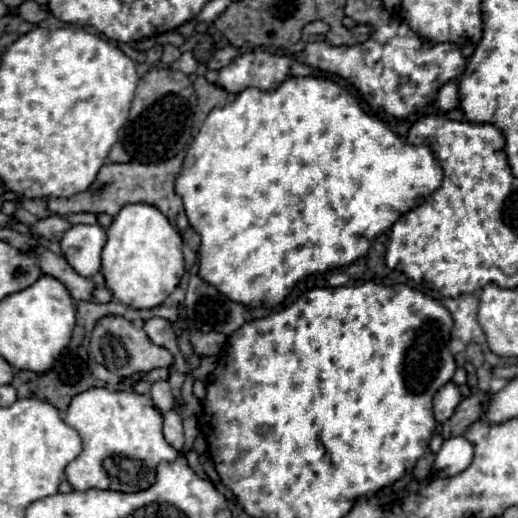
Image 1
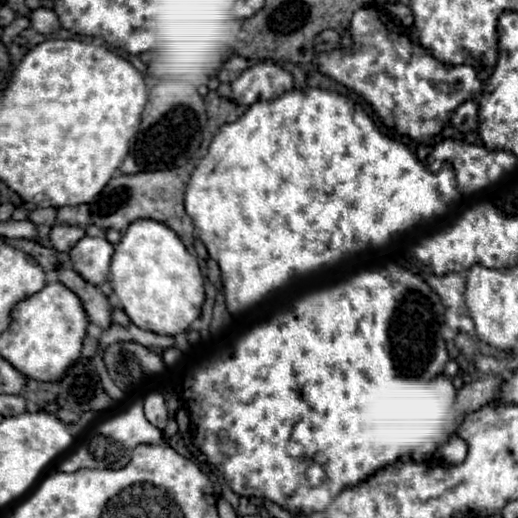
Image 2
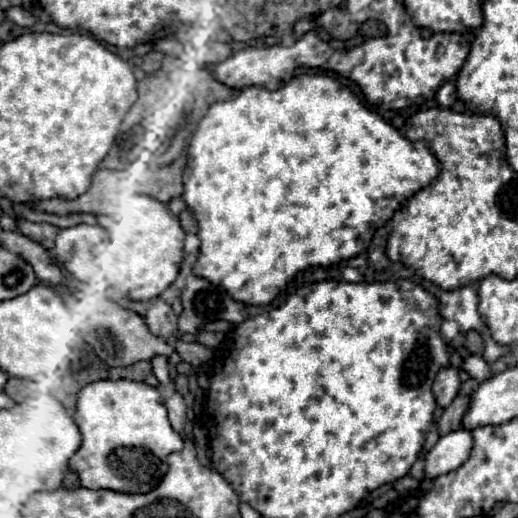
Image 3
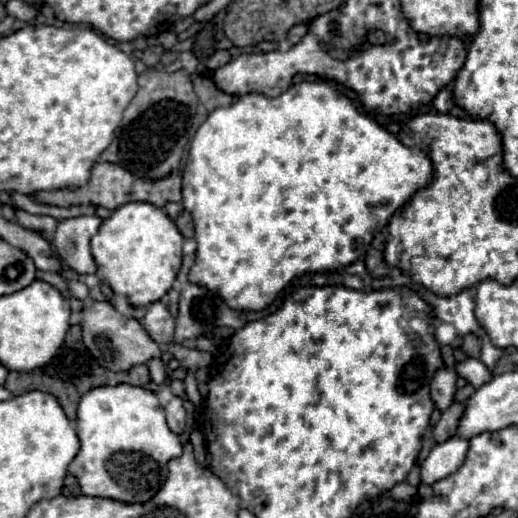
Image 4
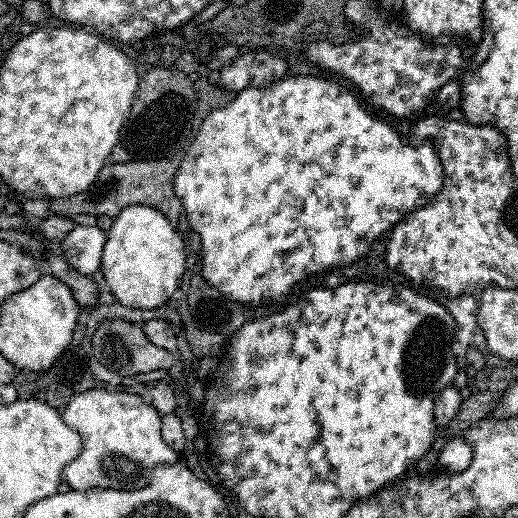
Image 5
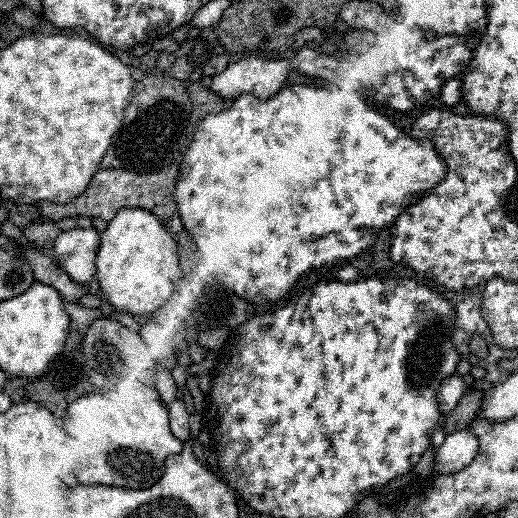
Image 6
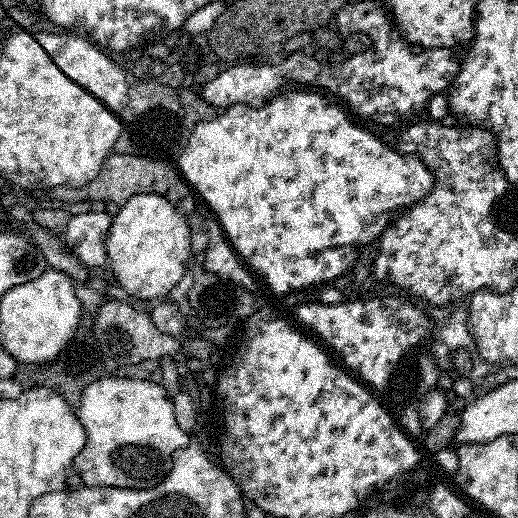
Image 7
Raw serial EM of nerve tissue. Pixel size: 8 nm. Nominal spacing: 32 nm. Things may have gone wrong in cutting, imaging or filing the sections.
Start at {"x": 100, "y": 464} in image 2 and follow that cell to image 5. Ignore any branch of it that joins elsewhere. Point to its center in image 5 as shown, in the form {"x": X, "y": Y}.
{"x": 121, "y": 433}

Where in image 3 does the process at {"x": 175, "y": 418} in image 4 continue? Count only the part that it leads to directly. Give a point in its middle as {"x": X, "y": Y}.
{"x": 175, "y": 404}

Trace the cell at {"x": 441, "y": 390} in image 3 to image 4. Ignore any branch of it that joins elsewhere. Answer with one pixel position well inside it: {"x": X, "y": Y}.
{"x": 443, "y": 385}

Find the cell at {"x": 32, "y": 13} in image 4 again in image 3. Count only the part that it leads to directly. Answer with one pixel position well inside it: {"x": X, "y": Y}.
{"x": 23, "y": 17}

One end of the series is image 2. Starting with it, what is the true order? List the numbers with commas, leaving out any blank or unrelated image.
2, 5, 1, 6, 7, 3, 4

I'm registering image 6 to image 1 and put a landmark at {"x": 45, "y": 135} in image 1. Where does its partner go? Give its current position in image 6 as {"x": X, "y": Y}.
{"x": 40, "y": 141}

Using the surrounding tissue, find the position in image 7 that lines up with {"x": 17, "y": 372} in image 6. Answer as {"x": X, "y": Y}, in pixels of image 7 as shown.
{"x": 29, "y": 359}

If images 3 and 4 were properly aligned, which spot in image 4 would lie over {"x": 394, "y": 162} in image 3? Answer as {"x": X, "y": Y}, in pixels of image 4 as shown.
{"x": 392, "y": 168}

